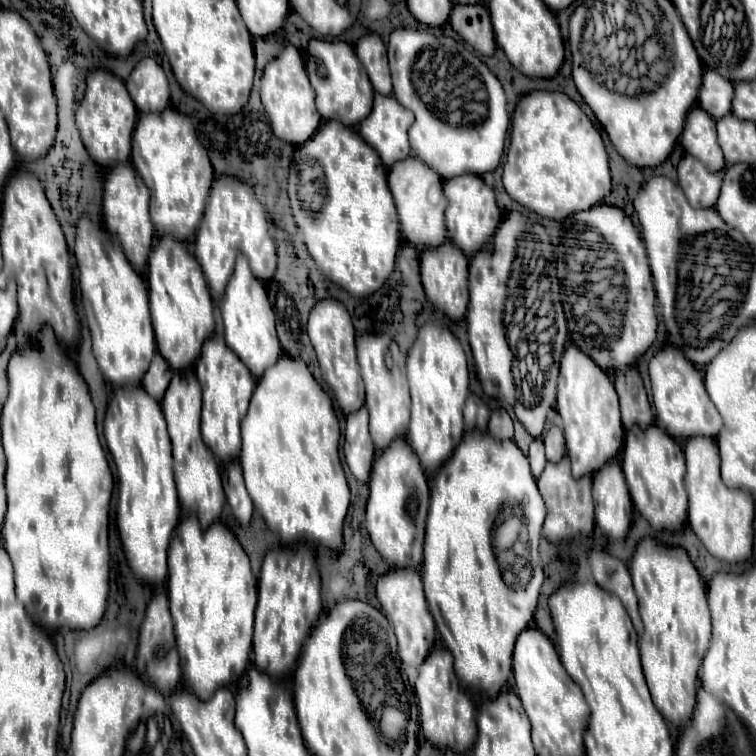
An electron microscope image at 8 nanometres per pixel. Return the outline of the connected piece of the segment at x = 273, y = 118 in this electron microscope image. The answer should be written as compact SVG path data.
M291 45L285 47L285 51L275 61L265 65L265 73L259 81L259 97L265 113L269 115L269 123L275 137L285 143L303 145L315 135L317 127L321 125L321 117L317 117L315 109L315 93L309 85L309 77L305 73L301 55Z

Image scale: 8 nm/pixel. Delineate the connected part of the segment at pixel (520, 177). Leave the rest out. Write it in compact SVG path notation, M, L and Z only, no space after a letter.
M533 91L525 95L511 119L511 143L507 151L507 161L503 165L503 187L511 199L539 217L553 221L563 221L571 213L587 211L593 205L603 203L611 191L609 161L603 147L603 139L595 125L585 117L579 105L559 91Z

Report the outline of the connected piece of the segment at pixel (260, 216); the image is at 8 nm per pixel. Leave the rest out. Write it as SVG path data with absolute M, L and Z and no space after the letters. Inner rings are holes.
M221 175L213 183L209 203L205 207L205 215L203 215L203 221L201 221L197 239L195 239L195 249L193 249L193 255L197 263L201 265L201 271L207 279L207 287L211 289L211 297L215 301L223 297L239 253L247 257L249 267L253 275L257 277L257 281L267 283L273 279L277 255L275 255L275 243L269 235L269 223L267 223L265 209L255 197L255 191L247 183L235 177Z

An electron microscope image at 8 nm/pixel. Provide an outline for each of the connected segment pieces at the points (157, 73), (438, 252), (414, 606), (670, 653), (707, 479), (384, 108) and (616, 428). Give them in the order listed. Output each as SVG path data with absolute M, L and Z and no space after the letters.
M147 57L137 63L125 81L127 91L141 113L157 113L169 107L169 85L161 65Z
M449 241L445 245L441 245L439 249L425 249L419 257L421 263L421 283L425 289L427 299L431 301L431 305L439 311L443 311L451 321L461 321L465 317L465 309L469 305L469 289L467 289L467 267L469 261L467 257L459 251L453 249L453 245L449 245Z
M391 569L377 583L377 599L383 615L393 623L401 661L419 669L437 641L433 617L429 617L429 611L425 609L425 595L421 593L421 575L415 569Z
M653 539L639 543L629 571L637 593L639 613L645 625L639 651L653 703L665 721L673 723L677 729L683 729L695 711L699 665L711 639L707 589L683 549L669 549Z
M693 437L685 443L687 475L685 485L689 493L689 517L687 523L705 549L719 561L739 563L753 553L753 499L749 493L729 489L719 477L719 453L717 443L709 437Z
M375 95L373 111L359 125L359 135L367 145L371 145L385 167L409 157L407 129L413 125L413 113L403 105L397 105L395 97Z
M569 345L561 359L555 409L563 421L573 477L579 479L583 475L593 475L619 453L623 445L623 425L613 383L609 381L607 373L575 345Z

